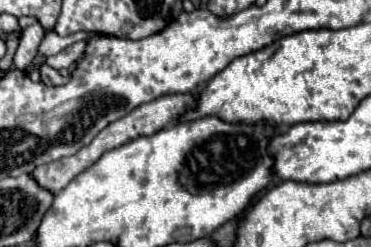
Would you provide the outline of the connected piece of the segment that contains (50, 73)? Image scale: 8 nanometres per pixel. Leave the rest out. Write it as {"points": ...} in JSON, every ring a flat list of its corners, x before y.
{"points":[[42,63,42,67,40,67,40,75,42,75,42,83,46,83,46,85,62,85,62,83,66,83,68,81,68,77,62,77,56,69,52,69,52,67,48,67,46,63]]}

